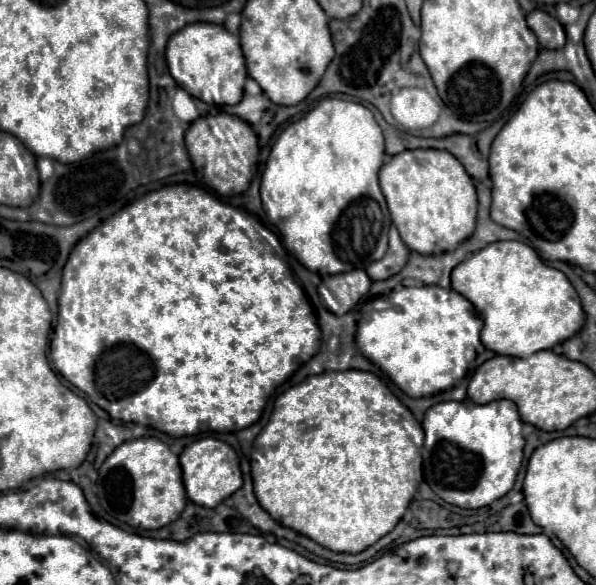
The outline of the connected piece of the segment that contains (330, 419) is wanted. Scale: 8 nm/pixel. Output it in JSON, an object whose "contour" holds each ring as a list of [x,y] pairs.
{"contour":[[[357,369],[311,375],[275,399],[275,407],[269,417],[269,423],[263,427],[263,431],[257,435],[257,439],[253,443],[251,475],[253,483],[255,483],[255,497],[257,497],[259,505],[281,525],[295,529],[297,533],[313,539],[315,543],[323,545],[325,549],[329,549],[333,553],[353,553],[355,555],[355,553],[365,551],[373,543],[377,543],[387,533],[391,533],[393,527],[403,517],[405,509],[409,507],[413,495],[423,481],[422,456],[419,451],[423,442],[424,432],[419,423],[415,421],[415,417],[411,415],[411,411],[381,383],[381,379],[377,375],[367,373],[367,371],[357,371]]]}

